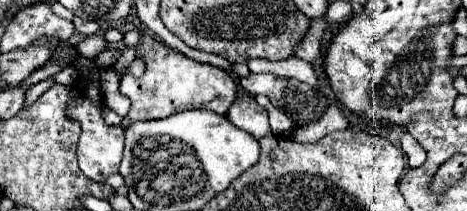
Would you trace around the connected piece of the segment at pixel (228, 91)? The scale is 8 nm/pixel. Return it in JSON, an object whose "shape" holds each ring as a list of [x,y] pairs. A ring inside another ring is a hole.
{"shape":[[[140,32],[136,56],[146,64],[144,74],[140,78],[126,74],[120,80],[120,92],[132,100],[132,108],[128,112],[130,120],[158,120],[192,108],[206,108],[216,114],[226,114],[232,100],[236,98],[238,86],[228,72],[212,64],[196,62],[178,50],[166,48],[146,32]]]}

